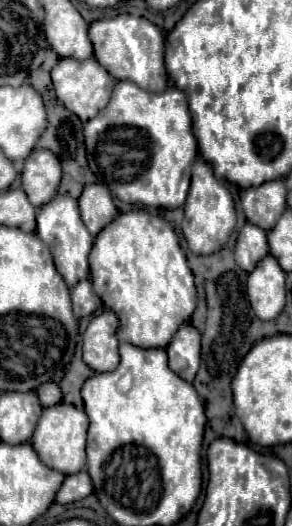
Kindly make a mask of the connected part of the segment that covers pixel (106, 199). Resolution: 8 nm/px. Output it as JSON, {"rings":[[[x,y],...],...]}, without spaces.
{"rings":[[[105,184],[85,186],[85,190],[79,198],[79,210],[81,210],[81,218],[87,226],[87,230],[91,232],[91,236],[97,236],[119,212],[115,208],[111,192]]]}

